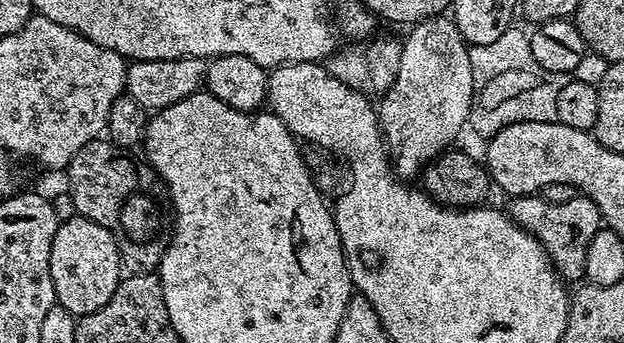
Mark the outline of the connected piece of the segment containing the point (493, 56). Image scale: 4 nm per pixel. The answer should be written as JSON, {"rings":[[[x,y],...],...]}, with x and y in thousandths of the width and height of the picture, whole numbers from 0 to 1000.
{"rings":[[[819,85],[801,96],[796,120],[788,131],[753,137],[756,195],[756,236],[760,239],[760,300],[755,306],[752,367],[761,370],[774,399],[792,394],[822,359],[840,353],[872,353],[886,359],[891,350],[891,283],[897,271],[904,239],[902,222],[891,210],[873,207],[867,198],[859,166],[853,166],[848,99],[840,87]]]}

